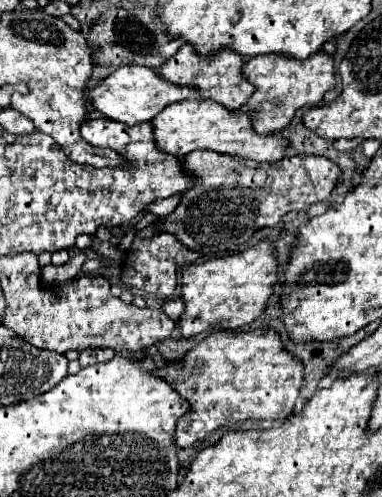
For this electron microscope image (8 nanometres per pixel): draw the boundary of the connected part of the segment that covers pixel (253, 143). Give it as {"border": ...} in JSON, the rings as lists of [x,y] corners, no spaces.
{"border":[[[192,97],[186,101],[178,101],[174,105],[168,105],[158,117],[152,119],[154,125],[154,137],[158,149],[184,157],[190,151],[196,149],[210,149],[234,157],[246,157],[260,163],[276,163],[286,157],[286,151],[290,147],[290,141],[282,133],[270,133],[270,135],[258,135],[252,127],[254,117],[246,111],[230,111],[224,105],[218,105],[210,99]]]}

